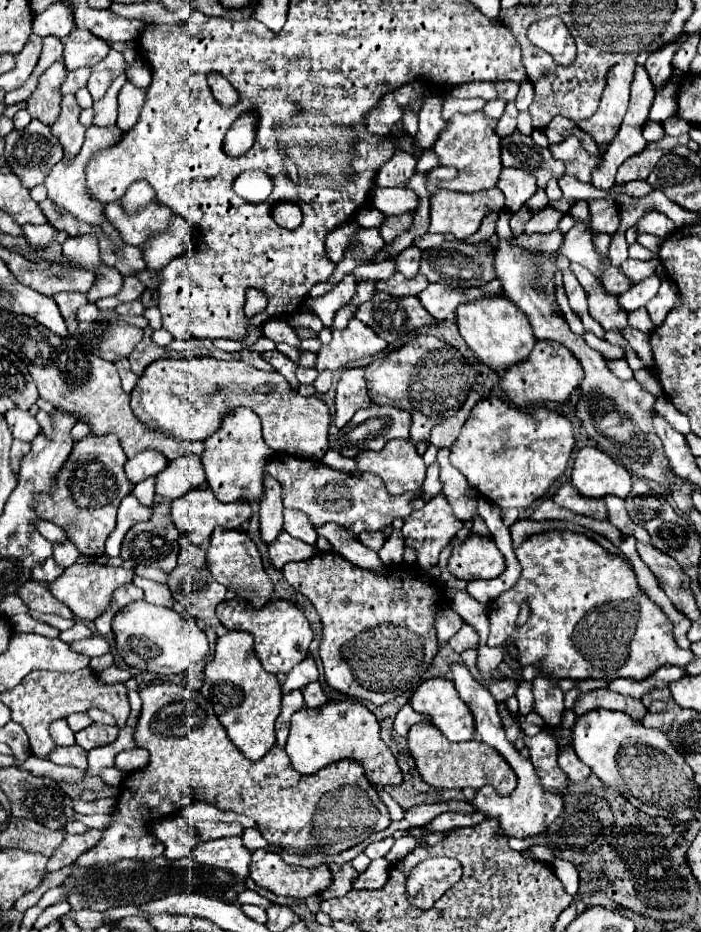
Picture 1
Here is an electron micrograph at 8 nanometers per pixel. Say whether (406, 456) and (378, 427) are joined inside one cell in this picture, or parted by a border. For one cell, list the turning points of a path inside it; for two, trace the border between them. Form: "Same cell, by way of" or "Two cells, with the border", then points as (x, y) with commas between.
Two cells, with the border (355, 458), (358, 456), (358, 453), (365, 450), (379, 451), (391, 440), (409, 440)

